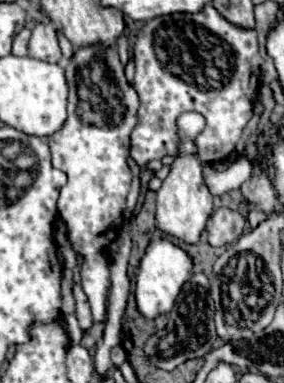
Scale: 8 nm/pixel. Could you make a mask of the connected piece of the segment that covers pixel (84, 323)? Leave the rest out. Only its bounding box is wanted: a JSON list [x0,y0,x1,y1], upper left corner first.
[73,283,93,331]

